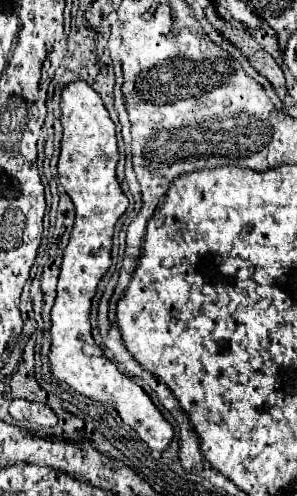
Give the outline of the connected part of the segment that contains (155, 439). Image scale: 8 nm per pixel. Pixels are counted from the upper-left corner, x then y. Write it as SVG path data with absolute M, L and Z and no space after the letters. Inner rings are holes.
M70 82L60 94L62 108L62 148L58 158L58 176L66 194L76 208L76 222L70 232L70 242L64 250L58 294L51 311L50 326L50 374L52 380L66 382L72 390L98 402L112 404L122 418L152 450L166 450L174 432L170 422L152 404L150 396L128 376L124 376L116 364L102 362L102 352L92 340L90 309L96 294L98 280L110 268L112 234L118 218L128 208L128 198L116 180L118 146L114 122L102 104L102 98L84 82Z

